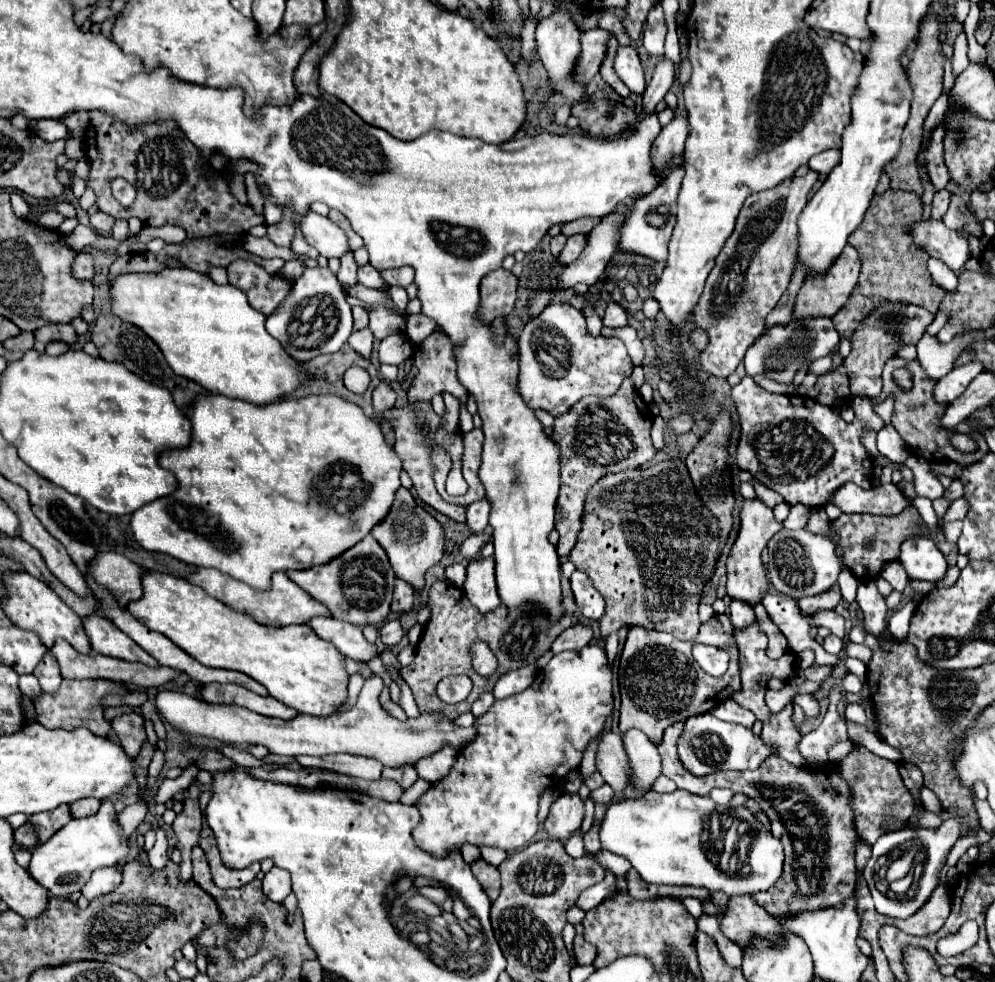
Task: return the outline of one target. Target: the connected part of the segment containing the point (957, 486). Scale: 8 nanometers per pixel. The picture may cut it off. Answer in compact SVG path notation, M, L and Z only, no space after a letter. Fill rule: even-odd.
M959 479L952 481L952 484L945 490L943 497L953 501L962 497L964 494L964 486Z

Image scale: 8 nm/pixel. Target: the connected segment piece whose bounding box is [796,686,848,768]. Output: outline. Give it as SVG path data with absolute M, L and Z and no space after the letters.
M834 686L830 694L830 706L824 716L824 722L820 728L812 730L810 734L804 734L802 740L798 742L798 752L802 758L808 762L808 766L824 766L828 764L828 748L840 740L848 740L846 736L846 722L840 718L836 704L842 698L840 690Z

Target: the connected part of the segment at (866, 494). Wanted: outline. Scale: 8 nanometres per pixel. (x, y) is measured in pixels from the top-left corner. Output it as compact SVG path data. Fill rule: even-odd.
M844 484L836 490L832 504L836 504L842 512L860 512L860 514L880 514L880 516L896 516L910 500L902 494L896 484L884 484L878 488L862 490L856 484Z

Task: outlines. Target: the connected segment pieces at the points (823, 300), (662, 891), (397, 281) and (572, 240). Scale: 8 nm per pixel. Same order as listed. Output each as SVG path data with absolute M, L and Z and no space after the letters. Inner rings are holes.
M846 246L844 252L840 254L840 258L830 266L830 270L826 272L826 276L822 274L820 280L806 280L798 292L798 298L794 302L794 312L792 312L792 320L804 320L804 316L828 316L832 318L848 300L848 296L852 294L852 288L856 286L860 274L860 258L858 252L852 246Z
M632 868L626 876L628 882L628 892L632 898L636 900L652 900L656 896L674 896L680 898L680 892L674 892L674 886L656 886L656 884L648 884L640 878L640 874Z
M402 266L402 268L396 268L396 270L382 270L380 274L390 286L404 286L406 288L408 284L414 282L412 266Z
M574 234L574 236L568 238L568 242L564 246L564 252L560 252L560 256L558 256L562 260L562 266L570 264L572 260L576 260L580 256L580 252L586 246L586 238L588 238L586 234Z

